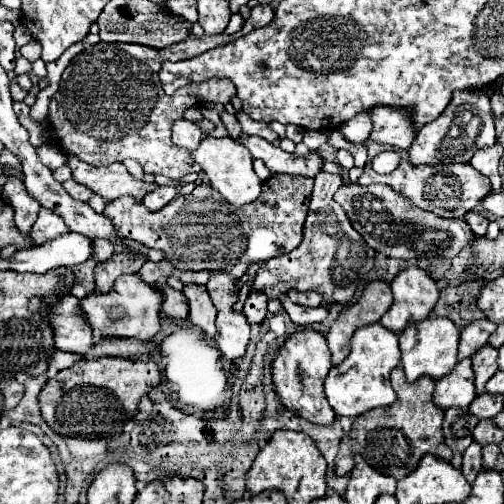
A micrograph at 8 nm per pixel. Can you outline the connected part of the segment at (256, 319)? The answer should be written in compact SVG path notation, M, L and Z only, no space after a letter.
M255 291L247 297L245 301L245 315L247 315L247 321L249 323L261 323L265 317L267 317L267 295Z

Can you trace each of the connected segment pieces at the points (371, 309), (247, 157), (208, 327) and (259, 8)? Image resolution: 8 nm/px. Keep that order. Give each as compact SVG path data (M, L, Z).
M369 281L361 299L347 307L331 325L327 333L327 343L333 355L333 363L343 363L345 357L349 355L349 339L355 333L355 329L377 323L387 309L393 303L391 287L385 281Z
M205 137L199 143L199 147L195 149L193 157L201 165L201 169L207 175L211 187L215 191L219 191L231 205L241 207L241 205L253 203L259 197L261 181L259 181L259 177L255 177L253 157L251 157L251 153L247 153L247 149L241 143L233 141L231 137L221 137L221 139Z
M185 285L183 293L187 297L189 303L189 319L195 327L203 329L209 337L215 337L217 329L215 329L215 317L217 317L217 309L211 303L211 297L205 289L205 285Z
M255 5L253 9L251 9L251 17L243 23L243 29L237 33L237 37L239 35L245 35L245 33L249 33L249 31L253 31L253 29L259 29L259 27L265 27L265 25L269 25L271 23L271 19L273 19L273 9L271 9L271 5Z

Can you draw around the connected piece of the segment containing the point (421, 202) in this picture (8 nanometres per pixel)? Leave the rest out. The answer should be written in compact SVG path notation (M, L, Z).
M371 143L369 145L369 161L363 169L363 175L359 177L359 185L371 185L371 183L385 183L389 187L393 187L395 191L399 191L401 195L405 195L407 199L411 199L415 205L419 205L425 211L435 213L437 217L463 217L467 211L475 209L475 205L487 197L491 193L491 181L487 181L485 175L481 175L479 171L471 169L469 163L439 163L439 165L411 165L409 161L409 153L407 151L399 151L401 153L401 165L389 173L389 175L379 175L371 169L371 159L375 157L375 153L385 151L383 145L379 143Z

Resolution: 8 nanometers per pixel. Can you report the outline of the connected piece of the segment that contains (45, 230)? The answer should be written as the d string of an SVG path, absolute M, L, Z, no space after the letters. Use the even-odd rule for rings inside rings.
M39 209L37 221L35 221L35 225L33 225L29 235L31 235L35 245L43 245L45 241L55 239L57 235L63 235L63 233L69 233L65 221L59 215L51 213L49 209Z

